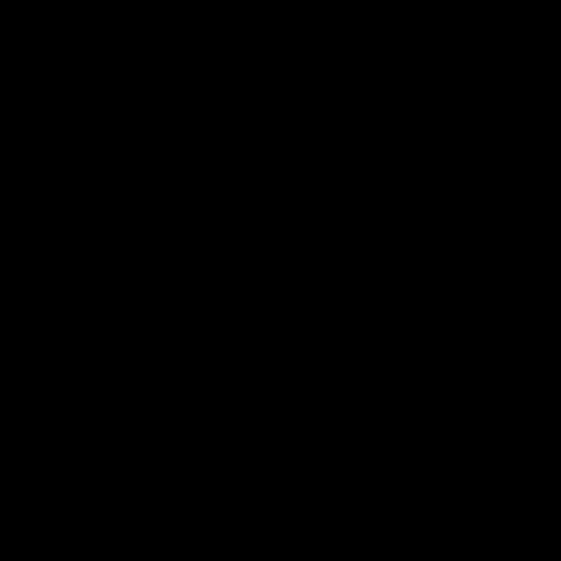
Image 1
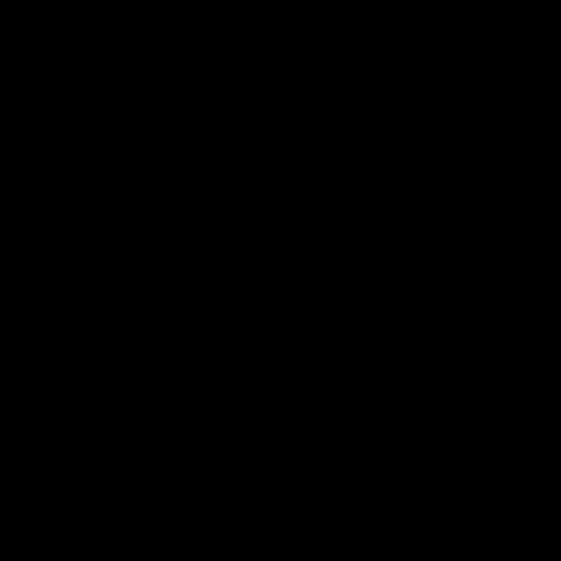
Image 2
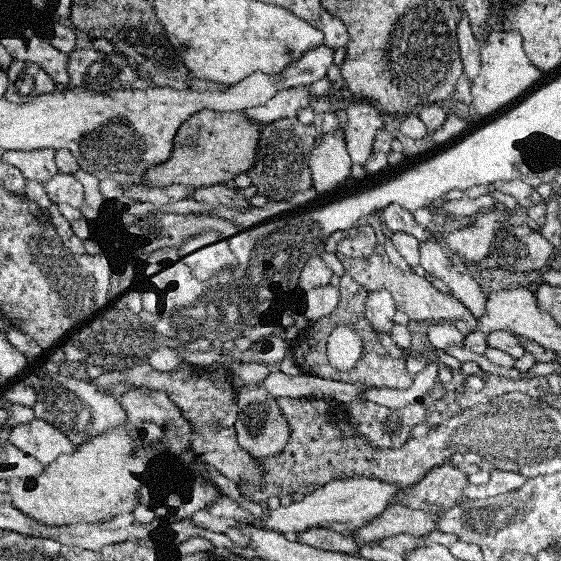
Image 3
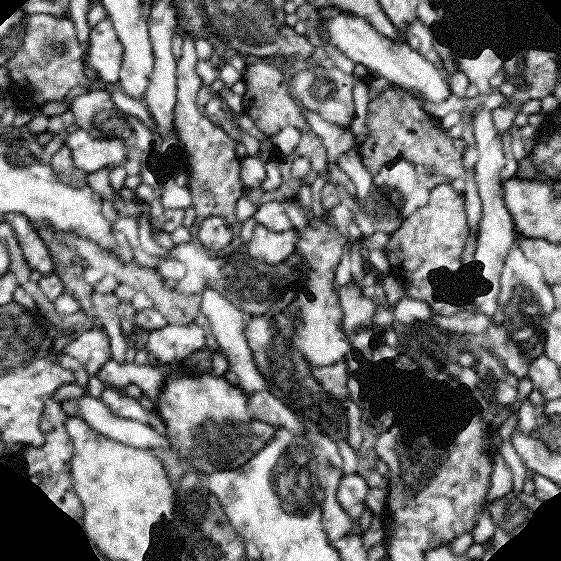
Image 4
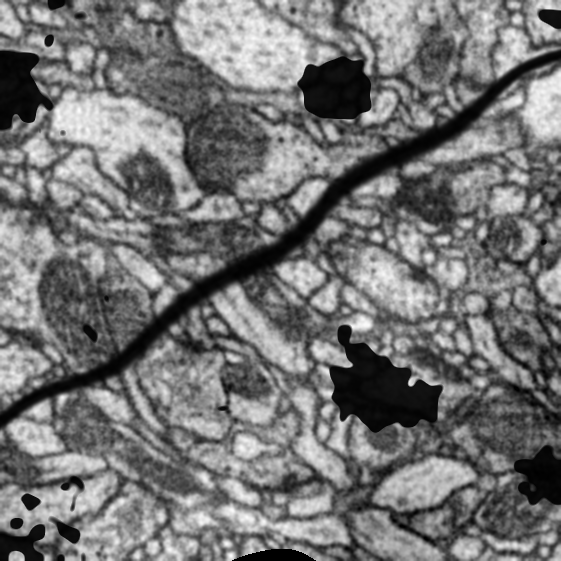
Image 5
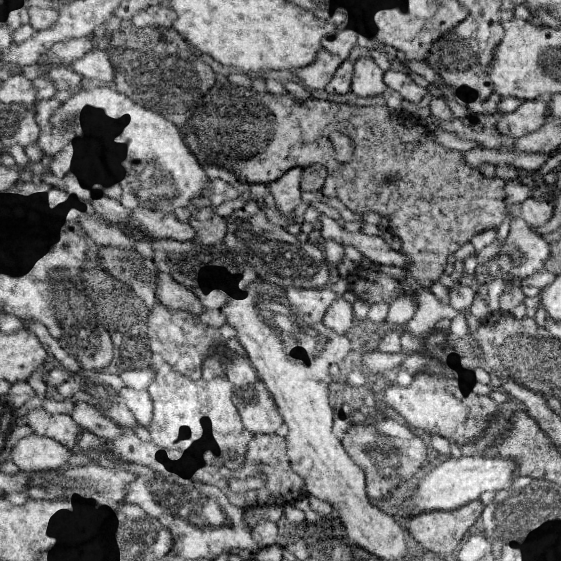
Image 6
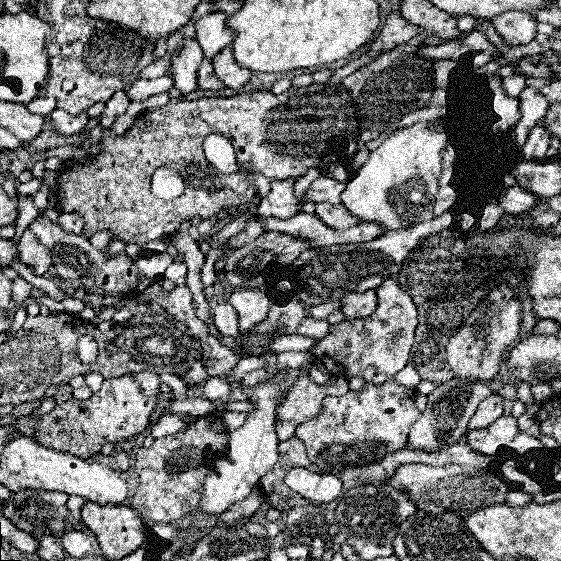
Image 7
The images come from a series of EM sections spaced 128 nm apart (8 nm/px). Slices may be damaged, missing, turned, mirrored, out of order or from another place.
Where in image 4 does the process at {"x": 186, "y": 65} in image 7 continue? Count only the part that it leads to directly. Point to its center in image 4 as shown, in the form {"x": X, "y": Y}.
{"x": 92, "y": 350}

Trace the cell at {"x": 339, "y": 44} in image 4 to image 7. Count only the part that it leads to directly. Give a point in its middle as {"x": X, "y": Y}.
{"x": 23, "y": 465}

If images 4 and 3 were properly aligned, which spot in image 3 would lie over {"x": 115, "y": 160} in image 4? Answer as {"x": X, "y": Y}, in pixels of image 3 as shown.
{"x": 475, "y": 229}

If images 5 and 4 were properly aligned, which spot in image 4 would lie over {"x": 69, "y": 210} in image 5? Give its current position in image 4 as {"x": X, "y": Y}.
{"x": 367, "y": 494}

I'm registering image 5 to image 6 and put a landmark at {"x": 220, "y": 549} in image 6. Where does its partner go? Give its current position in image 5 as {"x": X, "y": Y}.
{"x": 208, "y": 528}

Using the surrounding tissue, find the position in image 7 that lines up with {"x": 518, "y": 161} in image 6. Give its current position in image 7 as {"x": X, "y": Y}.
{"x": 42, "y": 161}

